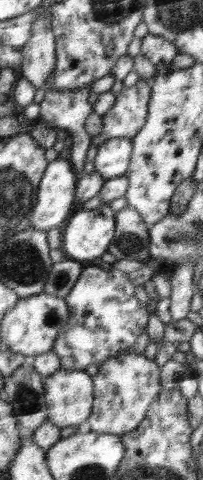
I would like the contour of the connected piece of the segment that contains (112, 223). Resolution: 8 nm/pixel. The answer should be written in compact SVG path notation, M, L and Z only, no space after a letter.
M109 205L85 210L83 207L71 215L67 227L61 230L61 246L71 260L93 260L108 252L110 241L117 232L117 215Z

